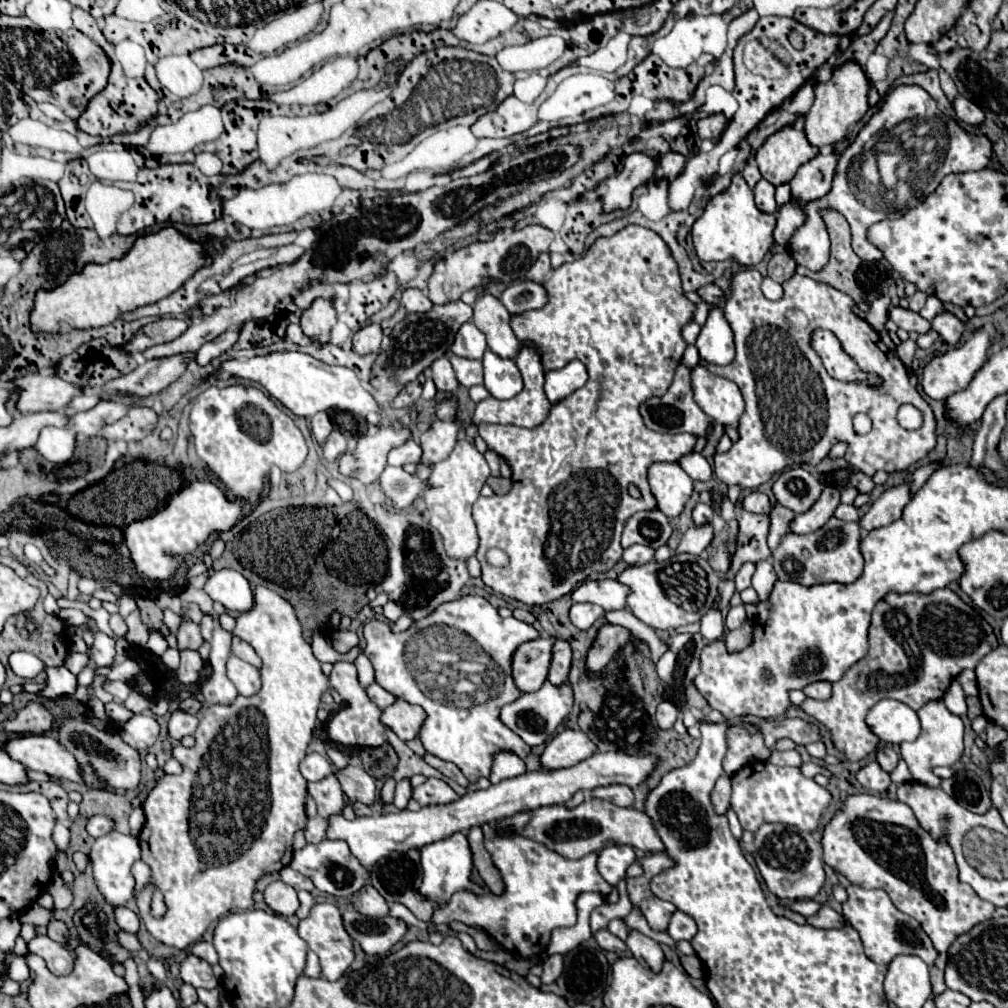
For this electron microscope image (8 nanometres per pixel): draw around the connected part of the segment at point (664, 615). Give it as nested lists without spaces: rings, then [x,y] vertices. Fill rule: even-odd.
[[[672,554],[664,562],[652,560],[642,566],[628,566],[618,574],[616,580],[630,588],[628,608],[636,618],[640,618],[654,630],[674,630],[678,626],[698,622],[712,608],[722,578],[698,556]]]

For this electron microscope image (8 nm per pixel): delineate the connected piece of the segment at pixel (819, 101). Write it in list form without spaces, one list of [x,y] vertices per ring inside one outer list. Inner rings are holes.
[[[856,60],[844,62],[842,66],[838,66],[832,72],[828,82],[816,84],[816,88],[814,88],[816,100],[810,108],[810,112],[806,114],[806,126],[804,126],[808,140],[818,148],[834,146],[836,142],[840,142],[846,136],[848,128],[852,124],[856,124],[858,120],[862,120],[862,116],[868,112],[868,108],[870,108],[868,90],[870,90],[870,80]]]

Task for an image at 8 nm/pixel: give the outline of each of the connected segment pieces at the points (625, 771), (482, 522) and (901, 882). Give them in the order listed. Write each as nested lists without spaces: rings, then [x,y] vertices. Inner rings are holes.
[[[596,752],[590,758],[578,762],[570,768],[560,770],[536,770],[526,772],[516,778],[502,780],[500,784],[492,784],[488,790],[476,790],[468,792],[456,802],[444,804],[444,806],[424,806],[418,812],[400,810],[396,814],[378,814],[378,816],[356,816],[354,820],[346,820],[342,814],[328,816],[328,840],[344,840],[350,846],[350,852],[358,858],[362,866],[370,866],[370,862],[376,862],[384,856],[388,856],[392,850],[410,850],[412,846],[422,848],[430,842],[436,842],[440,838],[446,838],[454,832],[468,832],[474,826],[492,824],[504,818],[512,818],[518,812],[530,812],[540,806],[552,806],[552,804],[566,804],[574,792],[578,790],[594,790],[598,786],[608,784],[626,784],[630,788],[638,786],[650,772],[652,766],[656,766],[656,758],[644,756],[644,758],[632,758],[628,754],[612,754],[612,752]]]
[[[626,226],[622,230],[618,230],[616,234],[612,236],[602,236],[602,238],[596,238],[596,242],[588,248],[588,252],[580,258],[580,260],[574,260],[570,264],[562,264],[560,268],[556,268],[550,276],[550,280],[544,282],[544,288],[548,290],[548,306],[544,306],[542,310],[532,310],[528,314],[520,314],[520,318],[512,318],[512,330],[516,332],[516,336],[520,338],[520,342],[524,344],[536,344],[538,346],[538,352],[540,352],[540,358],[542,358],[542,366],[544,370],[560,370],[564,368],[568,362],[572,360],[580,360],[586,370],[588,370],[588,382],[584,384],[584,388],[580,390],[574,390],[570,396],[566,396],[564,400],[556,402],[552,408],[550,408],[550,414],[548,418],[536,426],[536,428],[518,428],[518,426],[502,426],[502,424],[480,424],[478,426],[478,434],[486,440],[488,448],[496,450],[502,458],[508,460],[508,464],[512,466],[512,490],[506,494],[506,496],[490,496],[490,498],[484,498],[480,496],[476,502],[474,502],[474,508],[472,508],[472,516],[474,516],[474,522],[476,522],[476,528],[478,528],[478,538],[480,538],[480,546],[478,546],[478,552],[476,552],[476,558],[480,560],[482,564],[482,580],[488,588],[492,588],[494,592],[498,594],[504,594],[504,596],[510,596],[514,600],[520,600],[524,604],[530,604],[530,606],[536,606],[536,604],[546,604],[546,602],[552,602],[568,592],[572,592],[578,582],[584,582],[592,572],[606,572],[610,570],[620,558],[622,558],[622,546],[620,546],[620,536],[622,536],[622,528],[624,528],[624,522],[634,514],[634,512],[640,512],[640,510],[652,510],[656,508],[656,500],[650,492],[650,486],[648,486],[648,480],[646,480],[646,470],[652,462],[678,462],[684,454],[692,452],[694,444],[696,444],[696,438],[692,438],[692,434],[658,434],[658,432],[652,432],[648,426],[644,426],[644,420],[640,416],[640,404],[654,398],[654,396],[664,396],[670,382],[672,382],[672,376],[674,376],[674,370],[676,366],[680,364],[682,360],[682,354],[684,354],[684,348],[686,348],[686,342],[684,338],[680,336],[680,330],[686,322],[692,320],[692,314],[694,314],[694,304],[684,298],[684,292],[682,292],[682,284],[680,284],[680,274],[678,274],[678,266],[674,262],[674,258],[670,256],[670,250],[666,248],[664,240],[648,230],[648,228],[642,228],[642,226]],[[628,484],[636,484],[642,492],[642,498],[636,500],[628,494]],[[490,548],[500,548],[508,554],[508,564],[502,566],[502,568],[496,568],[496,566],[490,566],[486,562],[486,552]]]
[[[884,794],[846,796],[842,808],[832,816],[832,820],[822,832],[822,848],[824,862],[842,876],[846,876],[854,886],[886,890],[898,910],[920,922],[922,930],[932,938],[938,952],[946,952],[958,936],[970,932],[976,924],[992,918],[994,906],[980,900],[968,884],[962,884],[958,880],[958,866],[948,840],[934,838],[928,830],[924,830],[916,820],[912,808],[900,800],[890,800]]]

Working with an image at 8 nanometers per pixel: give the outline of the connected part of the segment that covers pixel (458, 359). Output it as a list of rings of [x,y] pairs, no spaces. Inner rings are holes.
[[[448,352],[448,358],[450,358],[452,368],[456,372],[456,378],[462,386],[470,388],[474,384],[482,384],[482,360],[462,358],[462,356],[456,356],[452,352]]]

